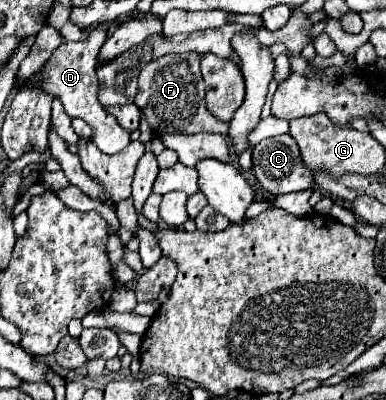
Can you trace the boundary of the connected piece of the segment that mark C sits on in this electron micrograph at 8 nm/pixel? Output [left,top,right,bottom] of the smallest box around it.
[253,135,313,195]

